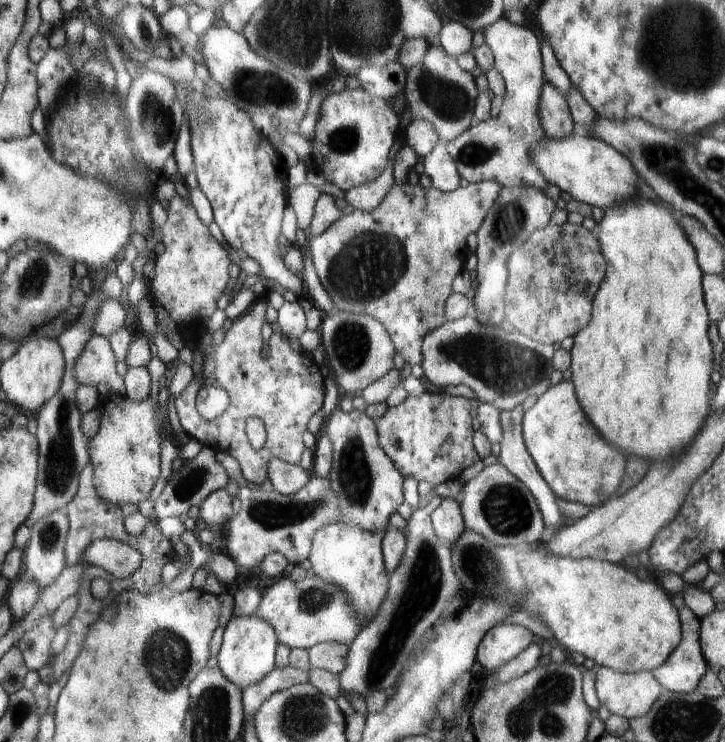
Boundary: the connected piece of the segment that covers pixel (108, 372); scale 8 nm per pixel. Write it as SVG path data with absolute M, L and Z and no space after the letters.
M94 335L76 368L82 385L97 387L98 384L107 383L112 388L119 386L121 377L118 375L118 360L106 336Z

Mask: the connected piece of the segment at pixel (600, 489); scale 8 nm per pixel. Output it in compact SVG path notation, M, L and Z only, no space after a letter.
M560 382L550 386L522 418L522 436L528 444L530 456L536 460L536 468L552 493L584 506L600 506L610 494L618 490L624 476L626 458L614 446L610 446L582 412L572 382Z

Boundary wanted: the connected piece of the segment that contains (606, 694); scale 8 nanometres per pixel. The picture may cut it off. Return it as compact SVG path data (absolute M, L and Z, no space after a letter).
M600 668L596 673L596 694L600 706L630 720L651 711L662 695L662 686L650 671L622 674L612 668Z

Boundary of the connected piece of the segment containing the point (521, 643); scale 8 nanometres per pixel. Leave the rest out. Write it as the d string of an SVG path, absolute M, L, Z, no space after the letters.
M500 623L483 637L479 645L479 660L488 670L504 667L532 642L530 630L519 624Z

